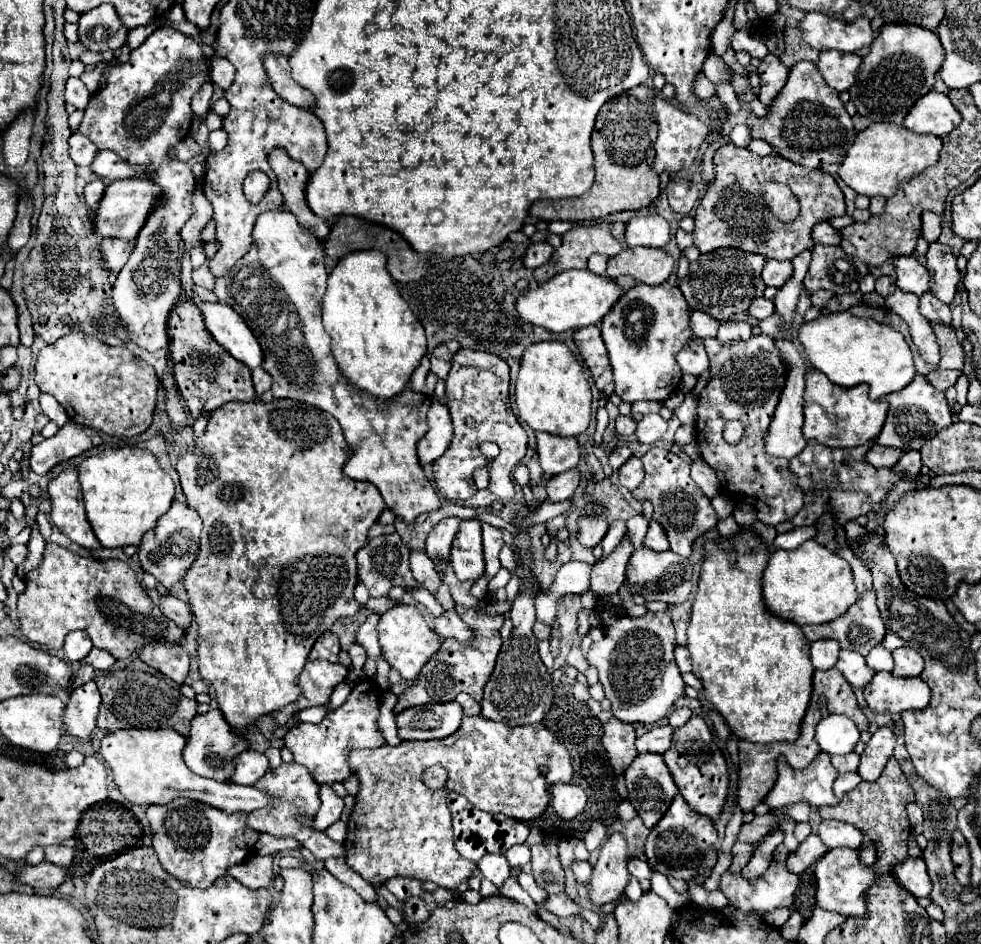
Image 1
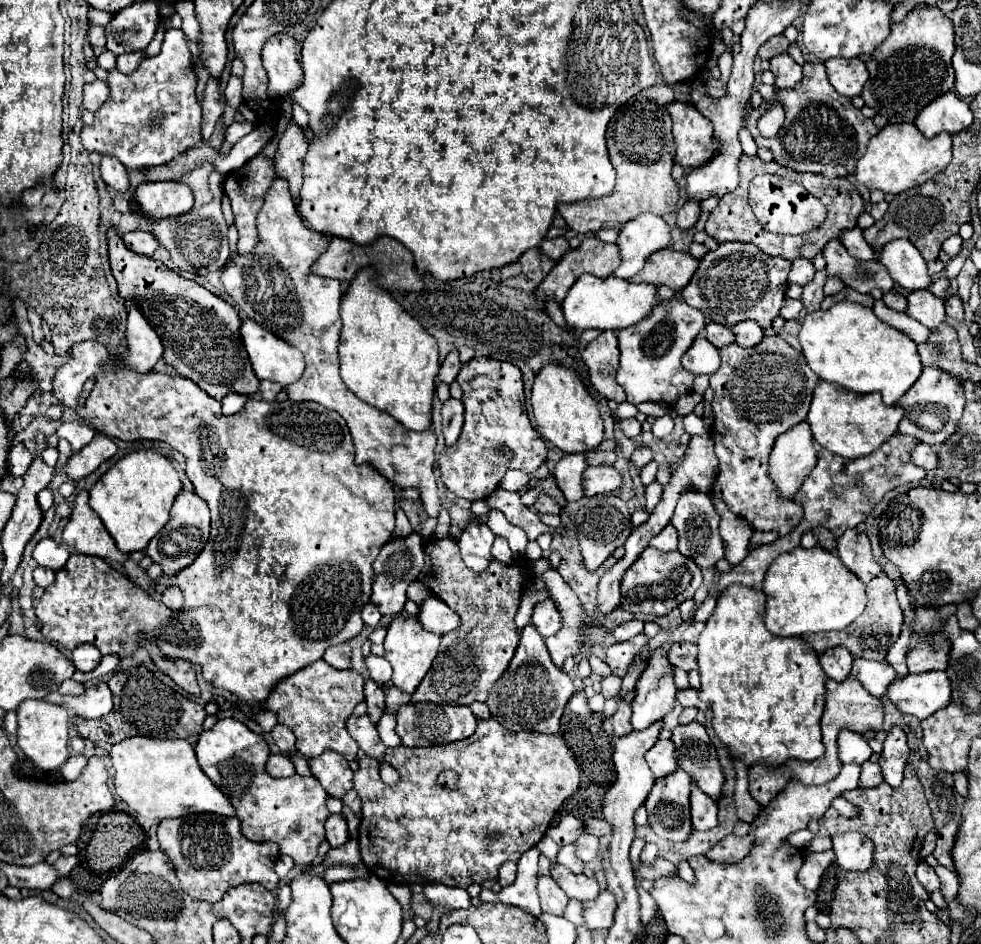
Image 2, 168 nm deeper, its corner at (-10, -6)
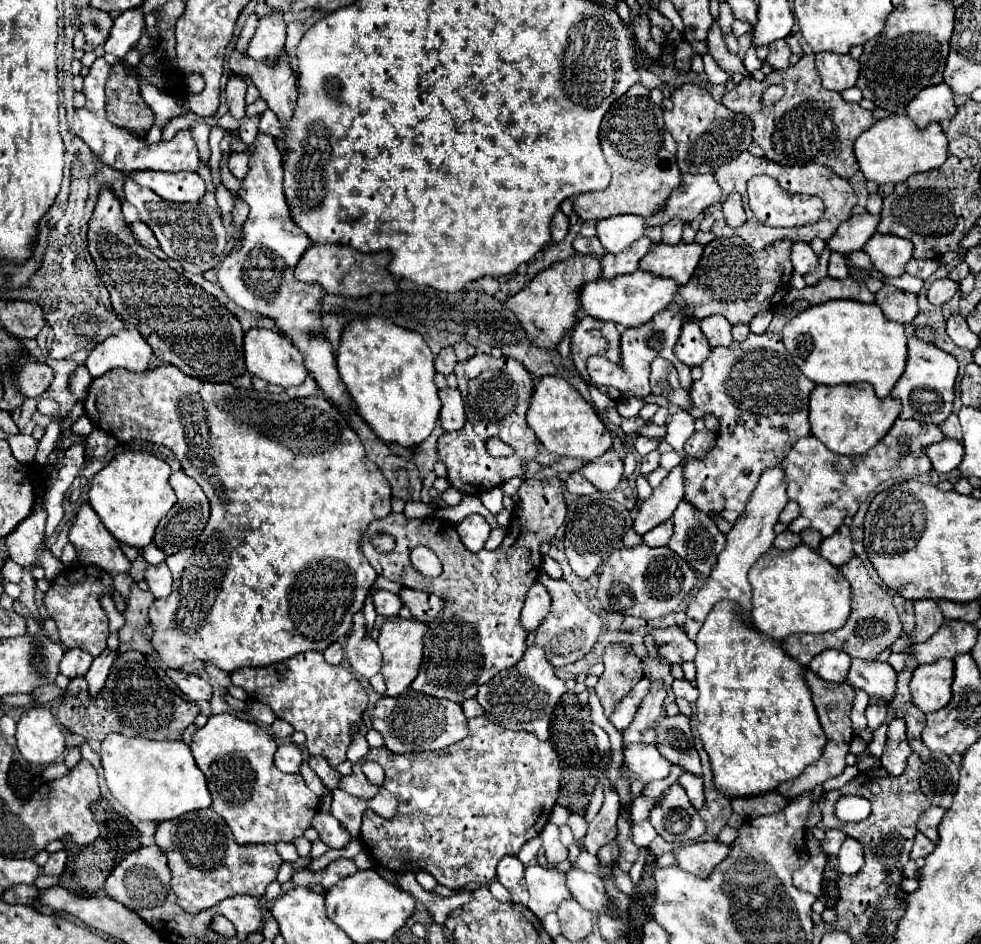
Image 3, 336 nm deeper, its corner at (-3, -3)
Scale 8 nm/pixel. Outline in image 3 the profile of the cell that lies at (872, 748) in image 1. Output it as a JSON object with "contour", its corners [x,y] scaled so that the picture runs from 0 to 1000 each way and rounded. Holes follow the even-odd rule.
{"contour":[[[908,762],[906,764],[906,776],[904,776],[904,789],[898,800],[898,810],[908,821],[918,821],[925,813],[925,802],[929,800],[929,791],[923,779],[925,770],[920,762]]]}

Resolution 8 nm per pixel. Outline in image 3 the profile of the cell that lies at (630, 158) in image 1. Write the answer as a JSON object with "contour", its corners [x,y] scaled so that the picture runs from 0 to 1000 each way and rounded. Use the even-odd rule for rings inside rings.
{"contour":[[[647,88],[617,120],[615,130],[613,130],[613,156],[625,179],[625,190],[623,190],[621,198],[615,202],[592,204],[586,209],[584,221],[588,224],[590,232],[594,232],[594,234],[602,234],[602,232],[611,234],[611,232],[619,232],[619,230],[633,228],[633,226],[662,230],[664,226],[672,224],[680,215],[680,209],[684,207],[684,202],[694,196],[694,181],[688,173],[688,164],[676,156],[676,115],[662,105],[662,94],[657,94],[653,88]]]}

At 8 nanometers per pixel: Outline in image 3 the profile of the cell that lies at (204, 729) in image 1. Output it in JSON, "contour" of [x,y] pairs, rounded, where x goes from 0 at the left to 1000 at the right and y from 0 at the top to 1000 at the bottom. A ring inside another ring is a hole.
{"contour":[[[235,755],[215,757],[211,768],[201,772],[197,779],[195,796],[201,806],[201,813],[211,823],[211,834],[215,838],[217,853],[215,857],[227,865],[233,878],[240,885],[240,891],[246,895],[262,895],[262,893],[284,893],[284,891],[299,891],[307,887],[311,878],[317,876],[317,868],[325,857],[325,844],[311,832],[307,821],[286,819],[280,808],[278,800],[282,793],[282,785],[270,772],[260,768],[258,764],[244,762]]]}

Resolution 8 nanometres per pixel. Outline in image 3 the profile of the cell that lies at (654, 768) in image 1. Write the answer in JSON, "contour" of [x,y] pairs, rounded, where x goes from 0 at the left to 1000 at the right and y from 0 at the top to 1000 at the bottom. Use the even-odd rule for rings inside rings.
{"contour":[[[692,829],[672,844],[662,868],[668,874],[668,880],[682,893],[700,893],[719,882],[719,870]]]}

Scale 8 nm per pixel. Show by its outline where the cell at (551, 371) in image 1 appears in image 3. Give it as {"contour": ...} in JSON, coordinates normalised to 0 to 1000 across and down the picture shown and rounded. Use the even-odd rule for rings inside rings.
{"contour":[[[551,399],[543,414],[543,425],[537,435],[537,450],[543,454],[551,471],[568,484],[586,484],[598,490],[619,480],[625,471],[625,463],[607,438],[607,433],[574,401]]]}

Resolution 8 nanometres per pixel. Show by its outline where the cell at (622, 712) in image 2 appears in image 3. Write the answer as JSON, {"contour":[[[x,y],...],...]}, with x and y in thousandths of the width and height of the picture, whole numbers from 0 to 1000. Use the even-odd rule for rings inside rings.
{"contour":[[[621,681],[615,692],[617,711],[607,726],[607,734],[621,760],[631,740],[635,740],[649,721],[655,719],[655,702],[641,681]]]}

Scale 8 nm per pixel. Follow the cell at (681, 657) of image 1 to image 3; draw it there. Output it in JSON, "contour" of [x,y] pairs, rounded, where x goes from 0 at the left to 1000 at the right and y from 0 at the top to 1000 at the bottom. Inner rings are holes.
{"contour":[[[690,662],[686,664],[676,664],[676,666],[666,666],[666,664],[655,664],[655,673],[664,673],[670,685],[670,692],[680,698],[682,702],[698,702],[706,700],[710,685],[706,679],[700,679],[700,673],[696,666]]]}

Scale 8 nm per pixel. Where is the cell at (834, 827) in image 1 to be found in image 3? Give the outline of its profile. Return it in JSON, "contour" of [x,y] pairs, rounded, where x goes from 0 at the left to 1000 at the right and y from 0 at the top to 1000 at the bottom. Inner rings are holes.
{"contour":[[[863,889],[855,901],[855,923],[861,927],[874,927],[880,918],[880,897],[872,889]]]}

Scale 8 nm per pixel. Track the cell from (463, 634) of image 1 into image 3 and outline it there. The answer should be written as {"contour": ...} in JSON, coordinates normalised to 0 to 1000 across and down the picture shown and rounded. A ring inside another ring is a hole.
{"contour":[[[411,622],[407,626],[407,635],[419,647],[421,656],[427,656],[431,660],[435,660],[439,654],[443,654],[443,649],[448,649],[448,645],[452,645],[452,637],[448,632],[443,632],[441,628],[431,628],[431,626],[415,624],[415,622]]]}

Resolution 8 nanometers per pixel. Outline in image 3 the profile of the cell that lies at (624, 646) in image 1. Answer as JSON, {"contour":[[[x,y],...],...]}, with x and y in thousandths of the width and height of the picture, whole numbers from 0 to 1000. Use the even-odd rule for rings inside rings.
{"contour":[[[655,719],[655,721],[651,721],[649,728],[647,728],[649,734],[641,734],[641,736],[637,736],[637,738],[631,743],[631,747],[627,749],[625,757],[621,760],[621,764],[627,768],[627,772],[637,774],[637,772],[643,768],[643,764],[645,764],[651,747],[653,747],[653,740],[660,736],[660,730],[662,730],[662,719]]]}

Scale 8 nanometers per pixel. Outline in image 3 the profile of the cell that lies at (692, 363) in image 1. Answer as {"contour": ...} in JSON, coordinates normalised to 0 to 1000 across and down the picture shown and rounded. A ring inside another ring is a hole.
{"contour":[[[702,340],[694,346],[692,361],[688,365],[688,376],[692,382],[696,382],[702,389],[715,387],[721,380],[721,374],[725,372],[725,365],[717,357],[717,351],[710,342]]]}

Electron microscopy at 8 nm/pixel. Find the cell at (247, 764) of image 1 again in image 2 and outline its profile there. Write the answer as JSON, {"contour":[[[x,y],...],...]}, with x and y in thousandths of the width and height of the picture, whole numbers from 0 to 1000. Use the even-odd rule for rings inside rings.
{"contour":[[[275,801],[273,807],[271,807],[271,818],[277,822],[277,824],[292,824],[292,822],[298,822],[300,820],[300,809],[296,807],[294,801]]]}

